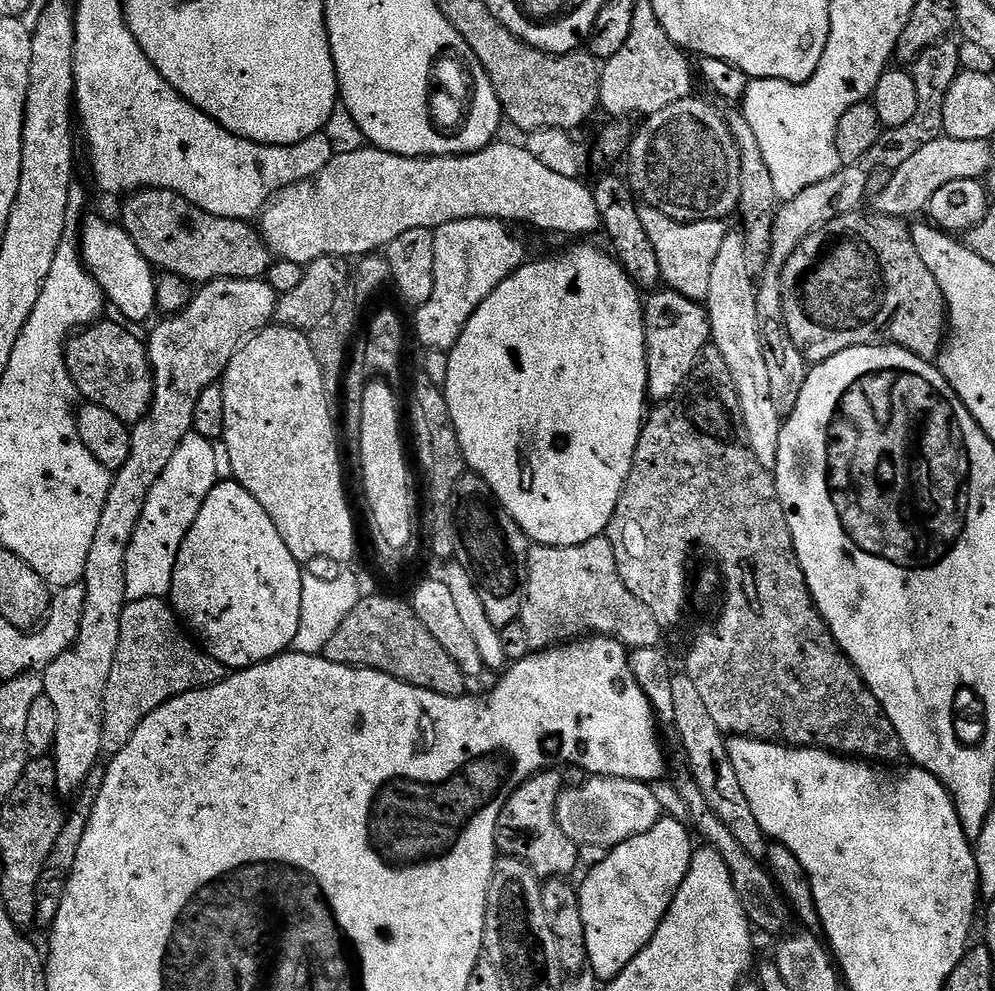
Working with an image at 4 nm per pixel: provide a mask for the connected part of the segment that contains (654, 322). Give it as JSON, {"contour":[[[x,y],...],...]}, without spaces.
{"contour":[[[656,290],[644,300],[644,337],[648,400],[663,402],[675,398],[712,339],[708,309],[701,301],[691,300],[671,290]]]}

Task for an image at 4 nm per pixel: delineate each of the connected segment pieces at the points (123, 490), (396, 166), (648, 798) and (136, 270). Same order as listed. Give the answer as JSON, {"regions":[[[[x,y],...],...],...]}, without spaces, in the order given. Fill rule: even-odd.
{"regions":[[[[264,278],[212,280],[193,295],[192,301],[183,310],[165,315],[164,321],[153,330],[152,337],[147,337],[148,357],[152,363],[154,378],[152,409],[132,428],[130,458],[126,458],[126,466],[122,466],[120,471],[113,475],[110,494],[102,506],[102,518],[98,518],[98,534],[94,534],[94,543],[90,545],[90,554],[86,558],[86,570],[82,581],[86,590],[86,606],[82,606],[82,626],[78,630],[78,638],[74,646],[66,650],[66,654],[54,658],[54,662],[50,662],[42,672],[43,695],[48,696],[50,702],[54,702],[54,710],[58,714],[54,763],[56,790],[61,797],[68,798],[79,792],[90,770],[97,767],[102,760],[102,722],[106,682],[110,682],[114,654],[118,654],[122,610],[129,601],[126,594],[126,550],[130,550],[130,542],[134,538],[138,518],[142,518],[146,498],[150,498],[150,490],[154,490],[154,482],[158,482],[162,470],[170,466],[170,458],[174,458],[174,450],[178,450],[182,438],[186,438],[186,434],[192,431],[194,405],[202,395],[202,390],[206,390],[206,386],[217,383],[223,377],[243,341],[273,323],[277,299],[275,290]]],[[[493,142],[477,152],[467,152],[464,156],[399,156],[383,152],[380,148],[363,146],[356,148],[353,152],[337,151],[332,157],[332,161],[323,168],[314,179],[303,180],[297,184],[291,184],[288,188],[283,188],[277,196],[273,196],[264,211],[258,217],[258,227],[260,235],[264,237],[268,247],[281,260],[298,262],[305,266],[312,261],[322,258],[323,256],[339,256],[341,258],[363,258],[369,254],[379,253],[387,249],[394,238],[406,234],[406,230],[418,230],[419,228],[431,228],[433,230],[446,226],[455,220],[469,220],[470,218],[486,218],[487,220],[503,220],[513,222],[517,220],[520,224],[533,224],[536,228],[541,228],[544,232],[561,232],[564,236],[580,236],[576,238],[588,238],[591,232],[599,233],[602,228],[600,214],[598,212],[598,202],[594,202],[594,194],[591,187],[583,179],[575,180],[574,178],[565,178],[563,174],[554,174],[552,170],[542,166],[534,154],[523,143],[520,144],[500,144]]],[[[597,776],[589,778],[580,789],[570,789],[565,787],[558,798],[556,813],[558,814],[558,824],[562,830],[576,845],[593,843],[597,846],[612,848],[615,845],[626,842],[638,834],[646,834],[662,819],[662,800],[659,795],[655,796],[651,792],[647,783],[639,780],[623,780],[622,778],[610,778],[609,776]]],[[[89,215],[83,221],[80,233],[80,250],[83,252],[84,267],[104,289],[107,303],[112,304],[125,316],[129,325],[137,326],[147,318],[156,307],[157,273],[148,259],[134,246],[134,238],[119,223],[107,224],[100,216]]]]}

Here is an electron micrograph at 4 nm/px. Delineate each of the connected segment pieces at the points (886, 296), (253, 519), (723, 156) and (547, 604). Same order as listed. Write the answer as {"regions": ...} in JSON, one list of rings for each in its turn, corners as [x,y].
{"regions":[[[[861,210],[846,214],[842,218],[834,218],[829,224],[818,229],[817,232],[809,234],[800,243],[798,250],[794,250],[794,254],[790,254],[790,262],[786,262],[786,266],[782,270],[782,306],[786,318],[786,330],[790,334],[794,346],[798,346],[798,350],[804,359],[812,366],[834,358],[834,354],[842,354],[842,350],[882,343],[894,344],[898,348],[910,350],[910,354],[914,354],[918,358],[935,361],[939,357],[940,349],[944,346],[946,325],[949,323],[948,308],[944,305],[942,290],[938,286],[938,282],[934,282],[934,274],[930,274],[926,262],[922,262],[918,250],[914,250],[911,227],[899,216],[882,216],[879,214],[867,216],[866,212]]],[[[233,479],[221,480],[178,550],[170,604],[185,625],[192,624],[205,652],[230,670],[249,668],[292,648],[302,618],[303,577],[301,561],[286,550],[258,498]]],[[[689,98],[682,102],[674,102],[674,106],[666,106],[666,110],[658,110],[651,113],[647,117],[648,120],[641,128],[635,129],[632,143],[629,144],[626,153],[626,161],[628,160],[628,172],[626,171],[627,179],[632,185],[632,191],[645,205],[659,206],[662,214],[666,214],[675,220],[691,222],[694,220],[724,220],[728,215],[737,211],[740,202],[740,187],[742,186],[742,178],[740,177],[740,155],[738,154],[738,146],[734,142],[732,132],[728,128],[728,121],[712,104],[707,104],[704,100],[696,100],[697,98]]],[[[607,535],[596,536],[578,546],[532,544],[528,550],[528,589],[518,623],[526,626],[526,635],[530,637],[530,646],[534,650],[571,642],[589,634],[613,636],[630,650],[654,648],[661,643],[662,635],[658,618],[650,614],[646,602],[638,602],[638,598],[626,590],[626,582],[622,582],[618,574],[618,562],[614,562],[614,546],[610,546]]]]}

